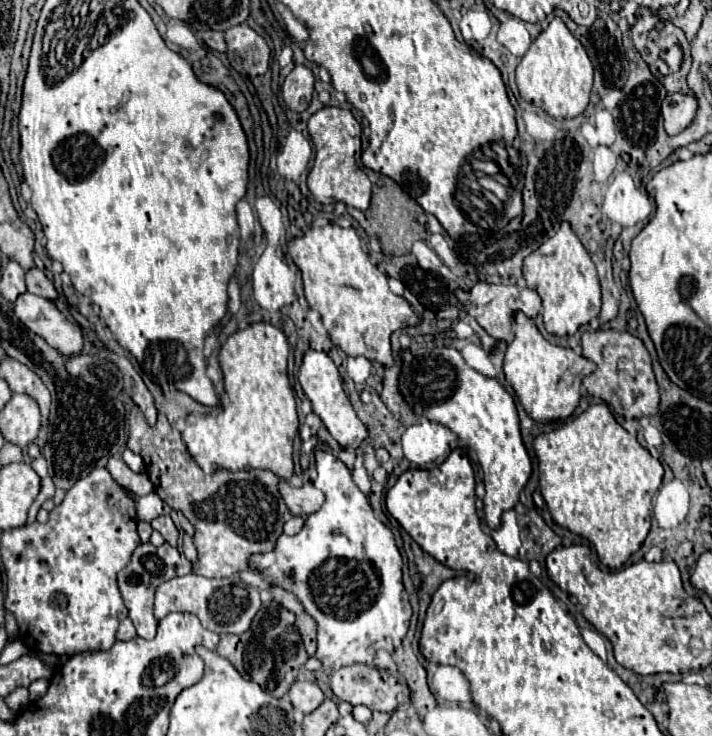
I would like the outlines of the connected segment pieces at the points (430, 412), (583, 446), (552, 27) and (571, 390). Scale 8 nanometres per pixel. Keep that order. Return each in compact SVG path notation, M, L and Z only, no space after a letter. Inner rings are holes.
M422 347L416 353L404 351L402 359L400 391L414 413L442 423L478 453L486 485L486 521L490 529L498 529L502 513L514 509L532 471L532 463L520 435L516 405L510 393L496 379L484 379L478 371L466 367L462 355L450 347Z
M606 403L590 405L584 413L564 423L562 427L538 435L534 439L534 451L538 457L540 491L552 519L560 527L586 537L596 547L602 565L620 569L628 561L628 557L640 549L650 531L650 505L664 475L660 461L654 459L636 441L636 437L632 437L622 425L616 423Z
M560 17L550 21L520 59L516 67L516 85L524 101L542 107L554 119L576 117L586 109L592 91L592 63L582 43L568 31Z
M522 311L514 315L514 335L514 341L506 349L504 375L516 391L526 415L540 423L568 419L580 401L582 379L590 375L596 369L596 365L586 357L576 355L572 349L552 345L550 341L546 341L534 325L534 321Z

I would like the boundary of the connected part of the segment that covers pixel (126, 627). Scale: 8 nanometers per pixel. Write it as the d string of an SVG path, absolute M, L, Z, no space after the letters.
M124 619L124 621L120 623L116 637L118 637L120 641L130 641L130 639L136 637L136 629L134 629L134 625L132 625L130 619Z

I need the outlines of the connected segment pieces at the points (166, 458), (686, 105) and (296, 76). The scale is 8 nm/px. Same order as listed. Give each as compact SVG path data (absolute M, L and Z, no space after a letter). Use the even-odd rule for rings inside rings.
M138 407L130 411L128 449L136 451L144 459L146 473L154 485L158 497L172 509L182 511L194 525L194 545L198 549L198 561L194 573L204 577L232 577L250 569L248 559L254 553L268 553L276 547L282 535L282 525L292 517L284 499L278 493L278 477L272 471L218 471L218 475L206 475L182 443L165 415L158 415L157 423L150 427Z
M670 93L666 95L664 103L664 129L668 135L678 135L684 131L696 113L696 97L694 95L680 95L680 93Z
M296 65L292 73L284 79L282 97L290 111L302 113L312 99L314 93L314 75L306 65Z

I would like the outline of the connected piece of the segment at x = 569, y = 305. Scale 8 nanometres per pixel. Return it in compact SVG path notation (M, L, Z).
M564 221L558 233L542 243L524 259L524 279L530 289L536 289L542 299L544 327L548 333L564 337L574 335L578 327L586 325L600 311L600 283L590 253Z

